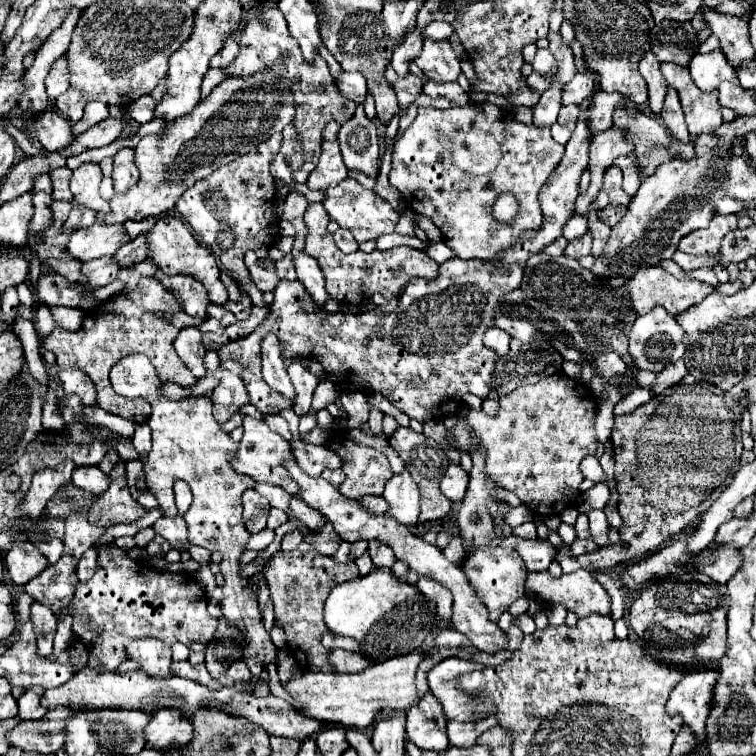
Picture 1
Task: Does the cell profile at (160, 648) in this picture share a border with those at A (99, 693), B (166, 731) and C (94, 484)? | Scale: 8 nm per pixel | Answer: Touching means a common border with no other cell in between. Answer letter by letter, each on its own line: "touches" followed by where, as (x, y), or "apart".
A: touches (153, 675)
B: apart
C: apart

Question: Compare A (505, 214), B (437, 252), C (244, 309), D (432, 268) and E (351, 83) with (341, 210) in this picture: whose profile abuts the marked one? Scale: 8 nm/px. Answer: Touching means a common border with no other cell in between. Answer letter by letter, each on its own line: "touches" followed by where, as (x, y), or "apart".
A: apart
B: apart
C: apart
D: touches (326, 210)
E: apart

